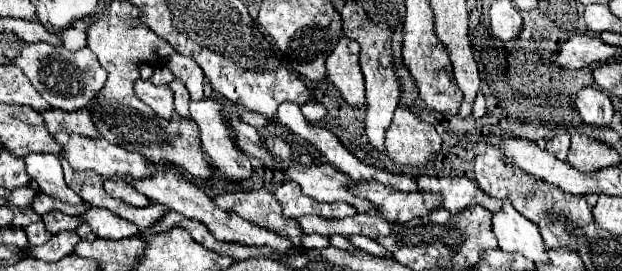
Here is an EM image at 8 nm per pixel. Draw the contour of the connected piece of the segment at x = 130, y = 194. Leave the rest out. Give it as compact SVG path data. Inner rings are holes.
M106 180L104 182L104 190L112 196L112 198L118 198L126 204L132 204L132 206L138 206L138 208L144 208L144 206L150 206L150 198L146 198L144 194L132 190L130 184L126 184L124 180Z

